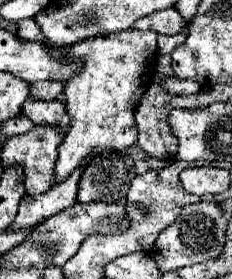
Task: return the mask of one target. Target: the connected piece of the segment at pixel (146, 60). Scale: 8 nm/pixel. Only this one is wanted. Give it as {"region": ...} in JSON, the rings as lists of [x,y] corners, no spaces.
{"region":[[[122,31],[110,37],[94,37],[94,41],[82,41],[70,49],[50,47],[56,57],[70,57],[82,61],[82,69],[64,85],[66,109],[72,117],[70,131],[58,147],[56,183],[64,181],[80,161],[96,151],[126,149],[136,143],[138,131],[134,129],[134,109],[140,97],[148,91],[158,59],[158,33],[154,31]]]}

